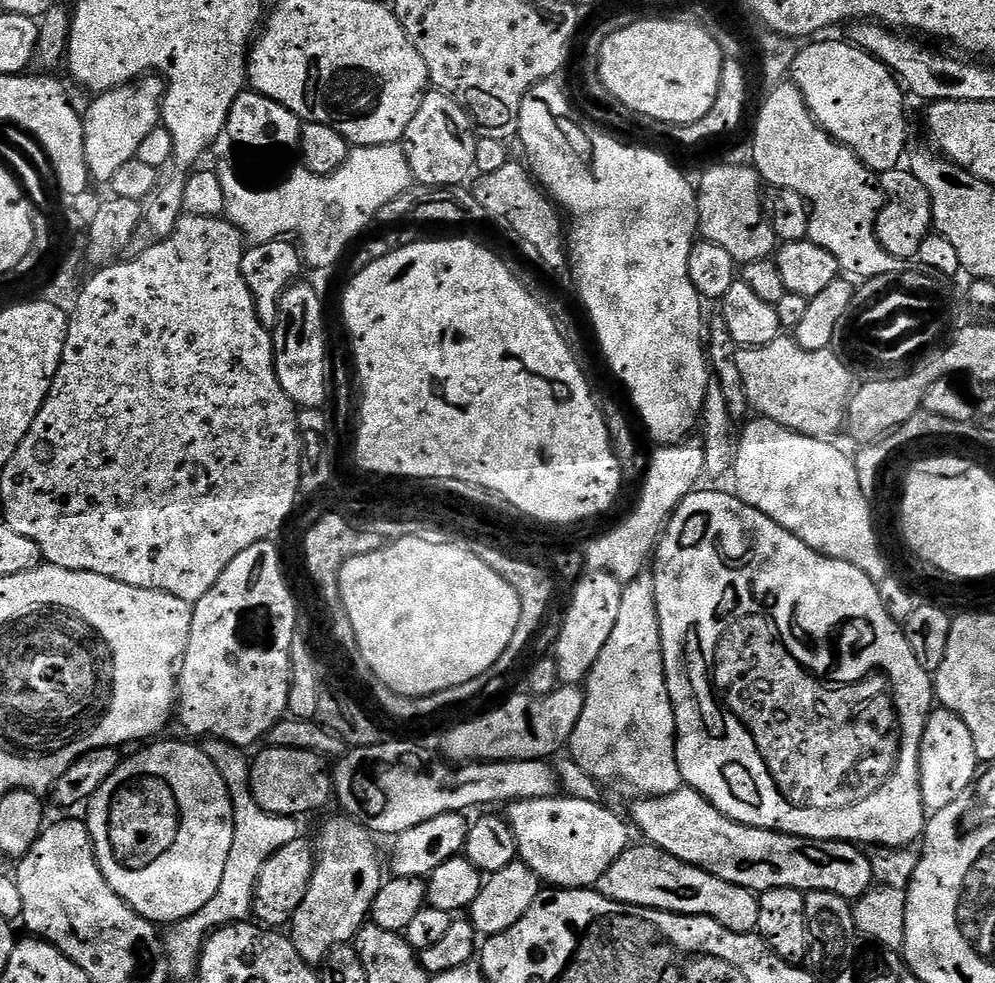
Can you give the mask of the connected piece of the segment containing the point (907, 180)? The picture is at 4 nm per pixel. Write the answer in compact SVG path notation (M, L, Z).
M904 166L881 172L878 179L884 192L884 209L878 214L876 223L878 242L894 258L915 261L922 242L934 228L930 194L926 186L922 186L922 182L918 182L918 178L914 178L914 174Z

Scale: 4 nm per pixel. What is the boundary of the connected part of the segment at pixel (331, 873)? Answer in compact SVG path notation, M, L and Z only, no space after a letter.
M339 814L333 820L328 820L320 828L320 848L318 844L318 855L316 856L316 869L314 874L310 878L310 886L306 890L306 898L302 898L302 906L298 906L298 910L294 910L292 919L290 921L290 939L294 942L295 949L298 950L298 954L302 955L302 958L306 963L313 966L321 965L328 956L330 950L336 948L342 944L352 944L356 939L356 935L360 933L361 928L364 927L366 921L369 919L372 903L374 898L378 894L380 885L382 883L382 875L380 876L380 856L376 853L377 841L374 839L373 833L369 832L359 820L353 820L351 816L347 814Z

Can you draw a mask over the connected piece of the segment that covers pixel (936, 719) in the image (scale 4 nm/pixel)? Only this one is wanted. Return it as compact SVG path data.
M937 707L928 718L928 725L922 734L922 746L920 747L920 789L924 799L924 807L929 813L942 810L950 806L950 802L961 799L965 795L964 791L973 787L978 776L978 761L974 750L974 734L970 734L970 726L958 718L949 708Z

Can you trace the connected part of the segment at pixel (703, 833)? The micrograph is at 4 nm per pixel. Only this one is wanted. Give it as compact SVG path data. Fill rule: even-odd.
M681 786L678 791L671 792L665 796L649 796L647 798L637 799L637 801L637 804L632 808L633 821L631 820L631 823L633 825L636 823L637 826L640 827L640 832L649 840L649 845L666 850L674 858L681 860L683 864L698 866L702 870L706 870L710 874L714 874L726 882L734 882L738 886L748 888L751 892L759 894L761 892L769 892L775 888L796 888L799 892L805 894L810 892L833 892L839 896L846 897L850 902L855 902L859 900L869 888L873 887L874 881L872 878L872 870L867 855L865 855L857 845L849 844L847 840L807 840L801 836L788 836L784 832L771 832L765 828L751 828L745 824L739 824L730 819L729 816L723 816L723 814L702 794L698 794L694 789L687 786Z

